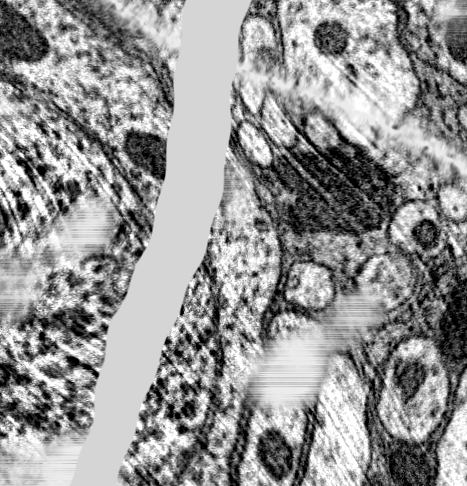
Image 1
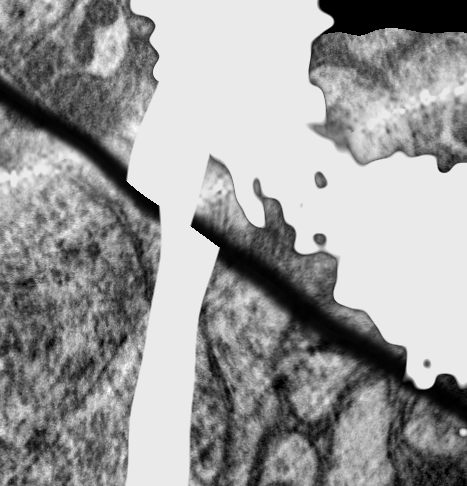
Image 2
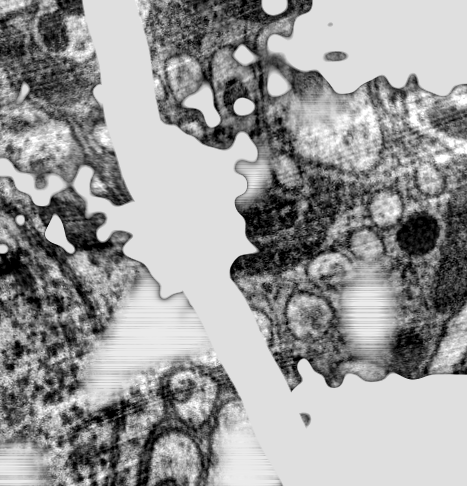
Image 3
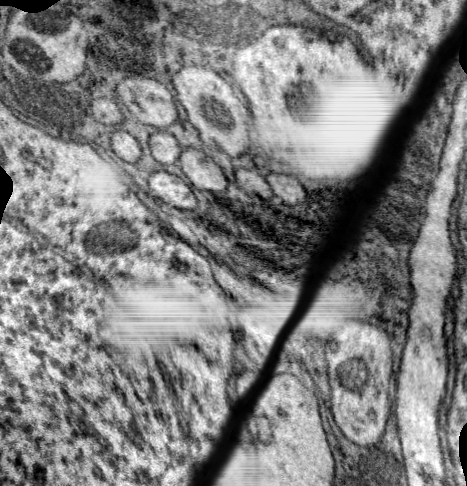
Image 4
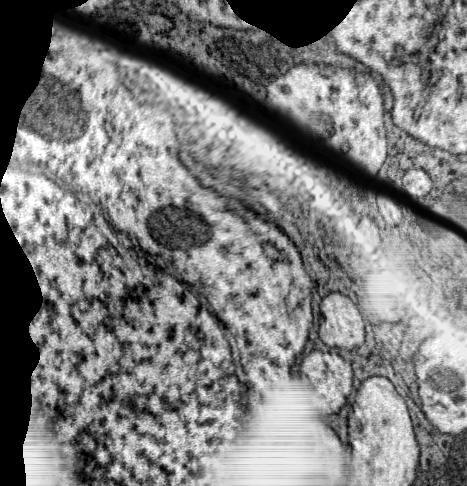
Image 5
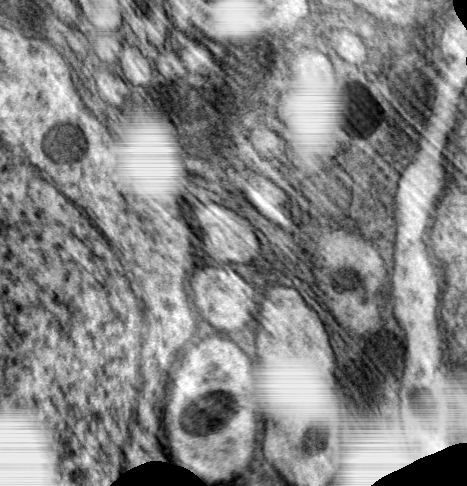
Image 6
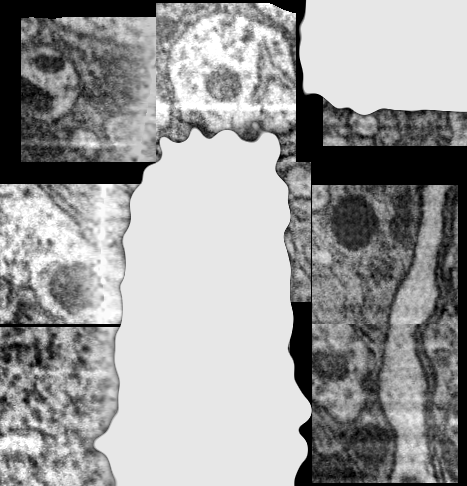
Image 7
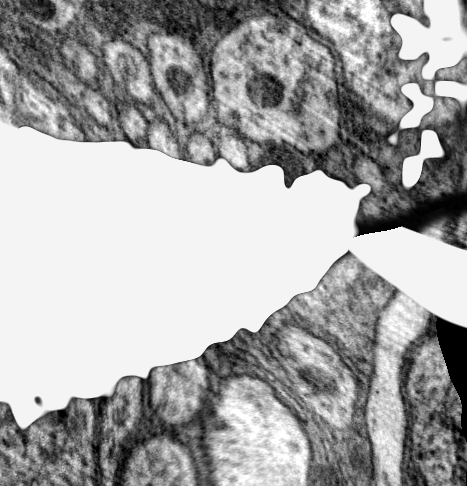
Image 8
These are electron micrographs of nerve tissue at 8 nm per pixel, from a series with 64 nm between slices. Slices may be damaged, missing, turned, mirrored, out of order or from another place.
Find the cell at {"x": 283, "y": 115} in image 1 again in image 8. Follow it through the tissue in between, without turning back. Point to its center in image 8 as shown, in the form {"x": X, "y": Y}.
{"x": 163, "y": 145}

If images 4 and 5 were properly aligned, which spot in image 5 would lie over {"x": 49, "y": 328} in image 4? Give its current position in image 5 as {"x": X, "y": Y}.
{"x": 125, "y": 316}

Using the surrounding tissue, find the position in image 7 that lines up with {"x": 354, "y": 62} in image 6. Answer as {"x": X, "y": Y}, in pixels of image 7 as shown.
{"x": 372, "y": 136}

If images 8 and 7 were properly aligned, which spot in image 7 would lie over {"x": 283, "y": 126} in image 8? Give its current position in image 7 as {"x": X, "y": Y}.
{"x": 244, "y": 114}

